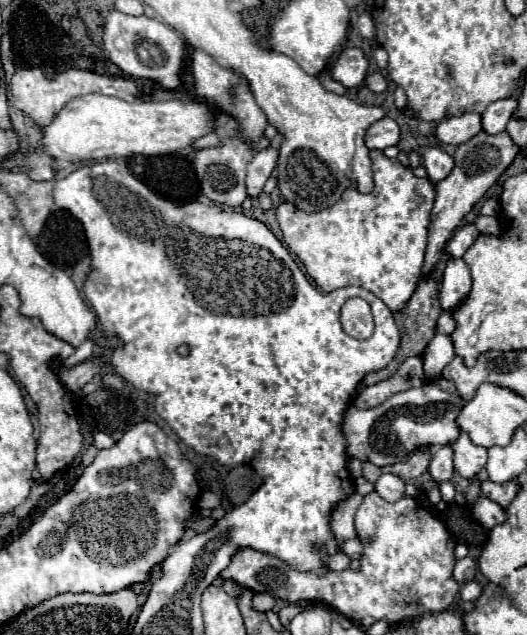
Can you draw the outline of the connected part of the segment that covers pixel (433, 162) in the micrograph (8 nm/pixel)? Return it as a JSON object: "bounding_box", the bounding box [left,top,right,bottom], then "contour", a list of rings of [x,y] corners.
{"bounding_box":[422,147,454,183],"contour":[[[428,147],[426,153],[422,155],[422,161],[424,161],[424,167],[428,171],[428,177],[434,183],[438,183],[444,177],[448,177],[452,167],[454,167],[452,157],[444,149],[440,149],[440,147]]]}

